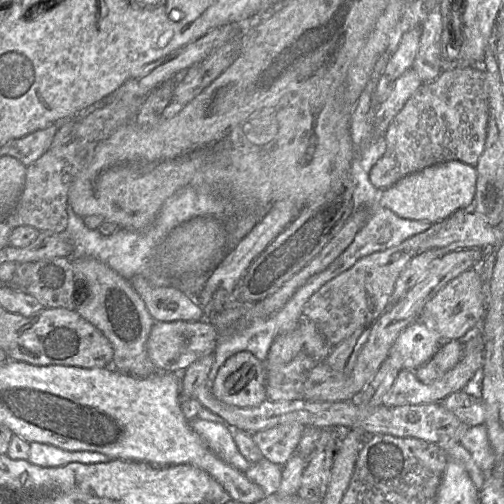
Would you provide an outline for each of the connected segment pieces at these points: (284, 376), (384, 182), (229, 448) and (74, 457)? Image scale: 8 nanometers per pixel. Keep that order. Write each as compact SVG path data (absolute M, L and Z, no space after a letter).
M302 345L302 351L300 351L300 353L294 357L290 362L288 363L284 363L284 364L276 364L273 366L270 366L266 369L266 391L267 391L267 398L269 401L272 402L287 402L287 401L298 401L301 400L303 398L303 385L304 385L304 381L308 375L308 373L310 372L310 370L316 365L315 361L303 350L303 345Z
M462 64L444 69L436 79L419 87L387 128L386 151L372 167L370 181L382 190L409 173L447 161L458 160L476 167L485 149L488 120L489 94L482 65Z
M195 418L190 421L190 426L218 458L246 475L249 463L225 425Z
M29 442L27 461L41 467L57 467L68 463L94 464L108 462L111 458L92 451L67 451L50 444Z

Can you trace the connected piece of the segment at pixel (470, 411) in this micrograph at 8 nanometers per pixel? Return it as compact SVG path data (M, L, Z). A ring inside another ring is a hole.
M461 389L444 399L441 404L465 425L474 426L485 421L485 406L479 396L471 396Z

